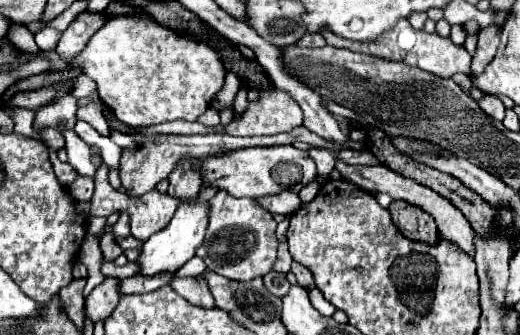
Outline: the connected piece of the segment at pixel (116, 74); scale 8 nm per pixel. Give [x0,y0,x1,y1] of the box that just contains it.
[68,18,226,126]

